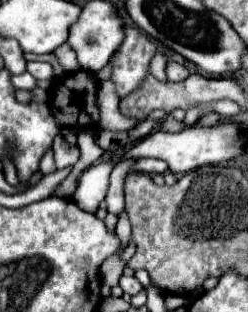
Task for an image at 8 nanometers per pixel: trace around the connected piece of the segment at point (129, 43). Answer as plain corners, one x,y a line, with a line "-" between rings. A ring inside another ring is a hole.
125,25
125,39
113,53
111,81
119,99
139,89
149,73
149,63
157,53
157,45
137,27

